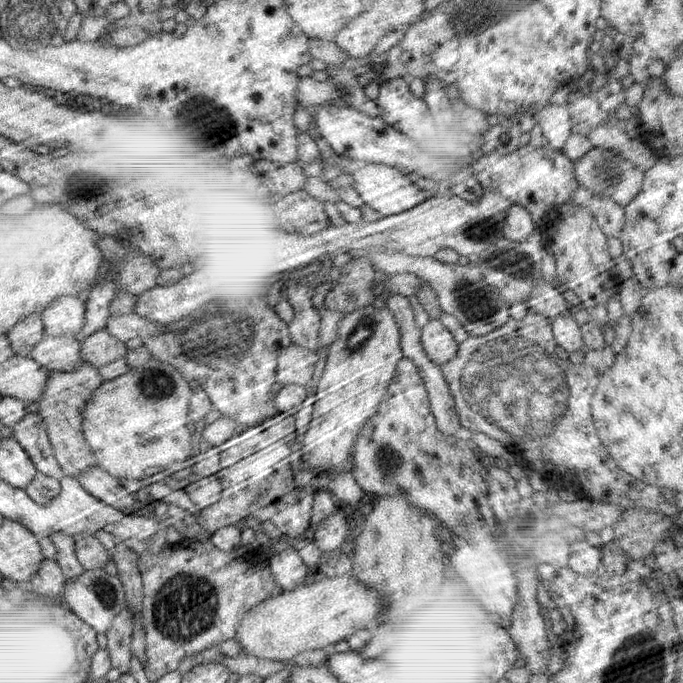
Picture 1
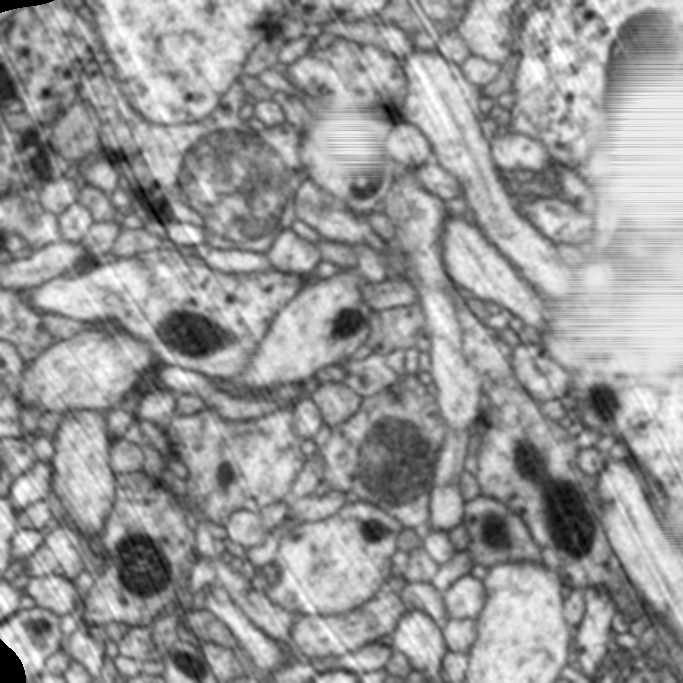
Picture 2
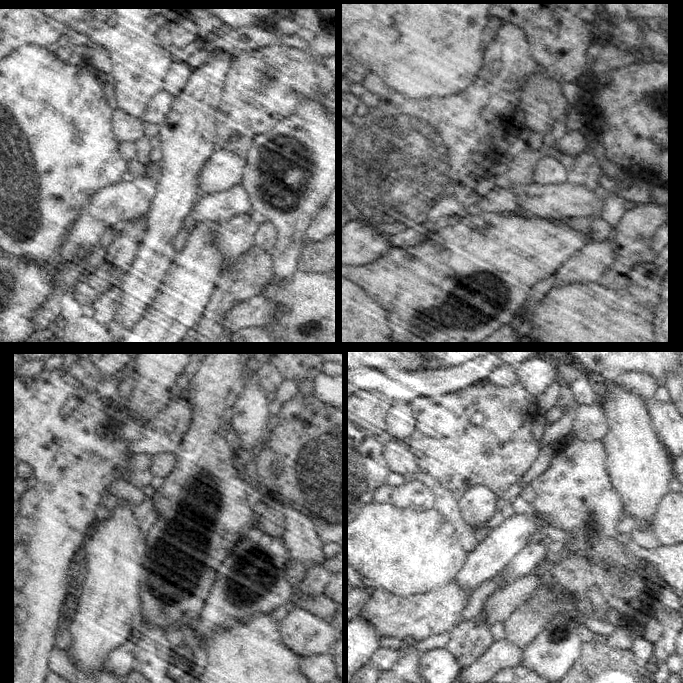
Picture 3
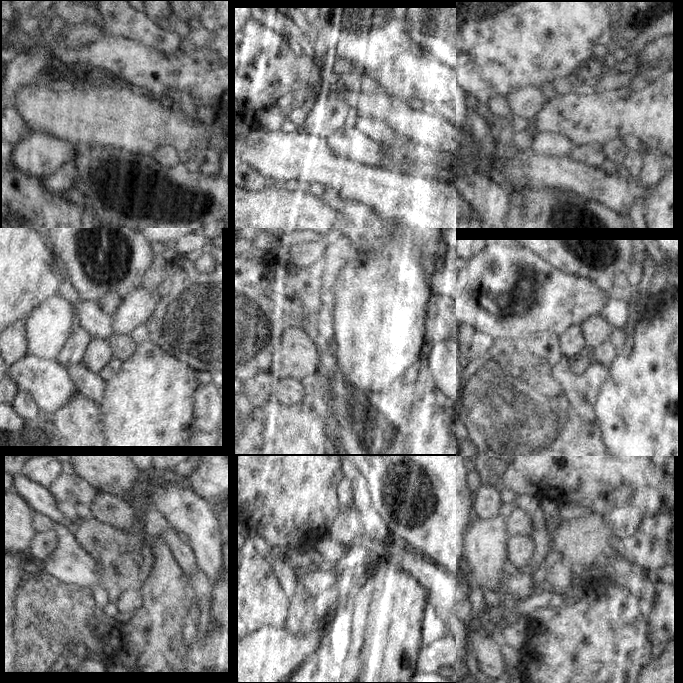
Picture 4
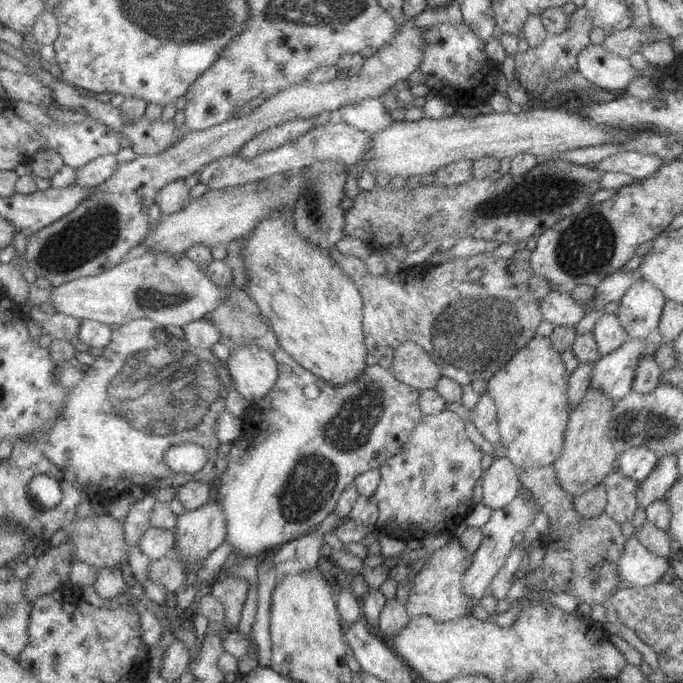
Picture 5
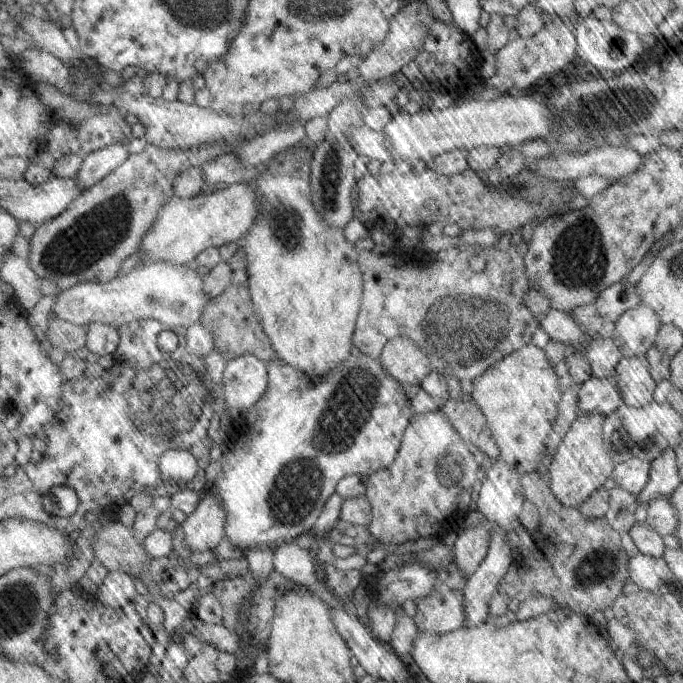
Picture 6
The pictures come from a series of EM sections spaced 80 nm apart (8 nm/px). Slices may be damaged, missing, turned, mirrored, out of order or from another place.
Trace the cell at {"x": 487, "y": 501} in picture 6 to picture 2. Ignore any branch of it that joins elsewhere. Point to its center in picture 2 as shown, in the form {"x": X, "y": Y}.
{"x": 245, "y": 529}

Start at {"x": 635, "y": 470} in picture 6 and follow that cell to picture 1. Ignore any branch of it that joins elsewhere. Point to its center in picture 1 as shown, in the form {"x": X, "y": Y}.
{"x": 13, "y": 464}

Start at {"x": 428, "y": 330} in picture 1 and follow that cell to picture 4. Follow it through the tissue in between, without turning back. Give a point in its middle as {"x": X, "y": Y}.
{"x": 449, "y": 364}

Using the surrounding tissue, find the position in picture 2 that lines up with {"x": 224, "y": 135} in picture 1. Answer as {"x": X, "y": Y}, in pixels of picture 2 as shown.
{"x": 586, "y": 389}

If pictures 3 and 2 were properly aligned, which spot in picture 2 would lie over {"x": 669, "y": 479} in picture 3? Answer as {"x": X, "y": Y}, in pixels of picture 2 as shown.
{"x": 55, "y": 519}

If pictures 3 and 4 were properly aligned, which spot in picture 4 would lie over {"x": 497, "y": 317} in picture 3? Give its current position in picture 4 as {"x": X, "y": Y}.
{"x": 394, "y": 512}

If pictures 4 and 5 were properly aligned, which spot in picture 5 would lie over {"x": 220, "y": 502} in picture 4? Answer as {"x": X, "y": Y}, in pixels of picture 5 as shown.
{"x": 484, "y": 507}

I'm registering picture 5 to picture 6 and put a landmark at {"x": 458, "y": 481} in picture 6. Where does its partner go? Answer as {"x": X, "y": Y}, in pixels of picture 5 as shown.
{"x": 466, "y": 477}

